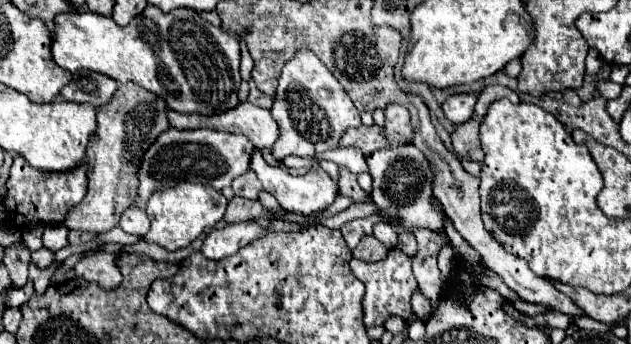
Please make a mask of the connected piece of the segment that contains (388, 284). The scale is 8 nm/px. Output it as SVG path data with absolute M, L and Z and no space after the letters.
M392 248L388 252L388 256L380 262L362 262L362 260L350 260L350 268L352 274L366 286L366 294L362 300L364 306L364 326L384 326L384 322L390 316L400 316L404 320L412 318L412 306L410 306L410 298L418 288L418 282L412 274L410 268L410 256L406 256L400 248Z

